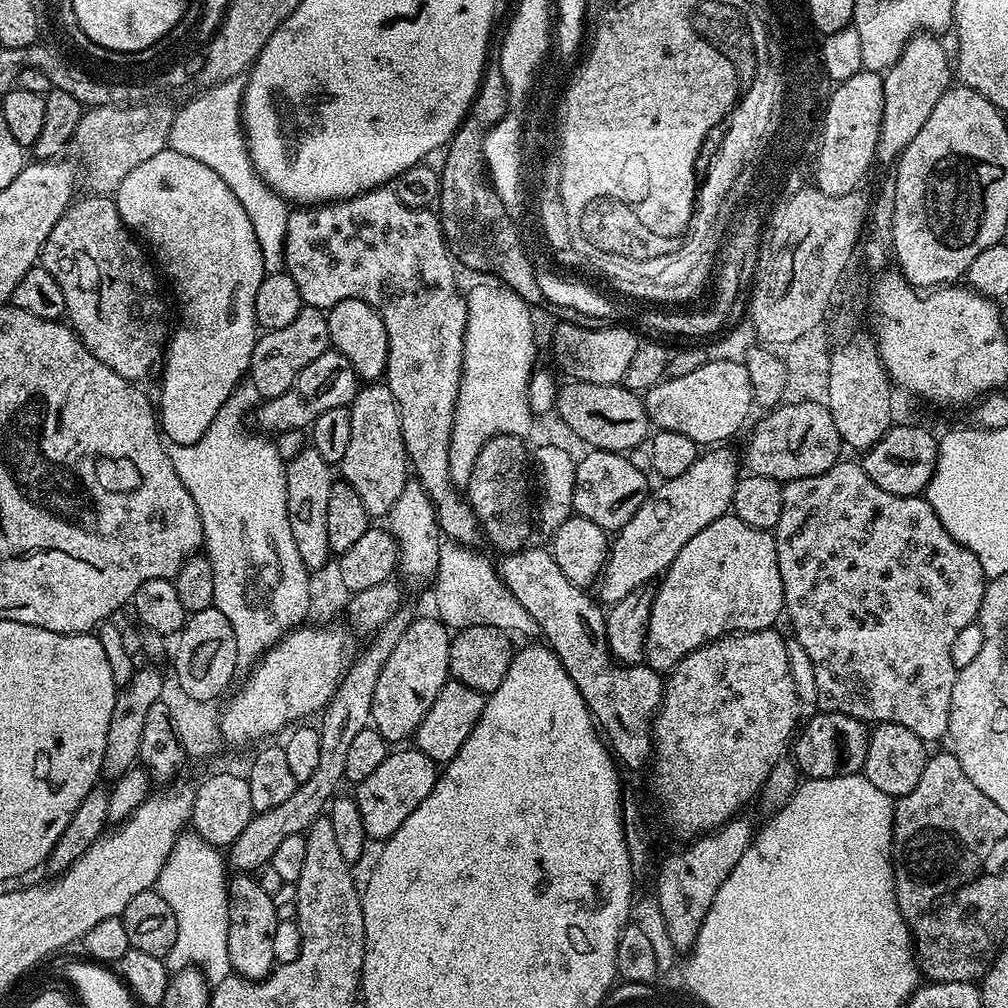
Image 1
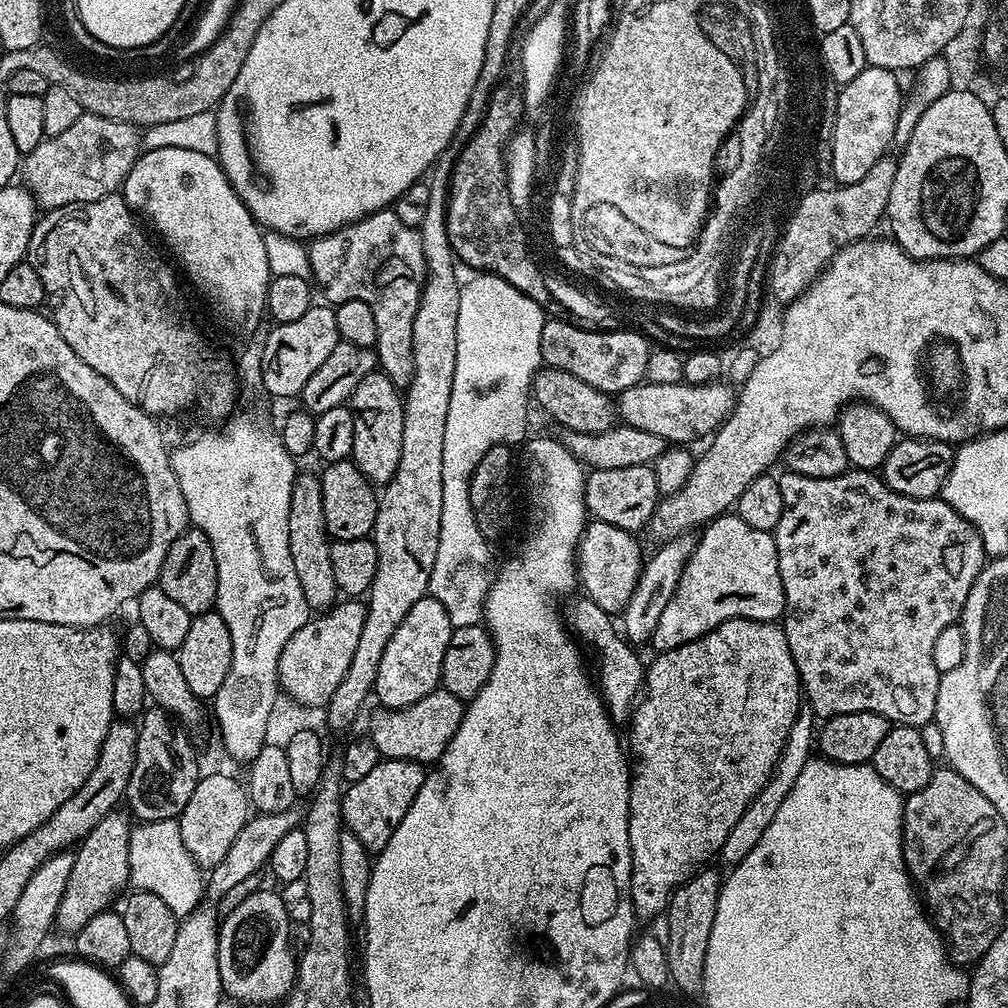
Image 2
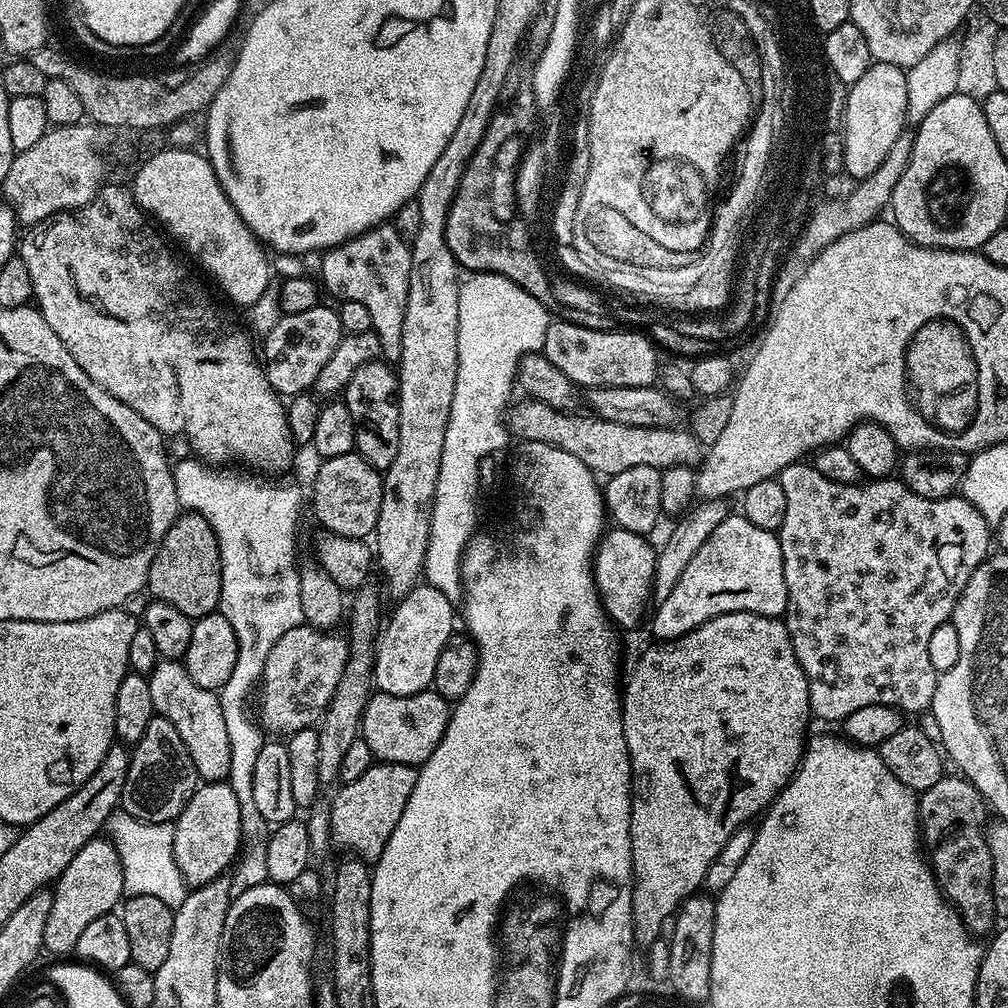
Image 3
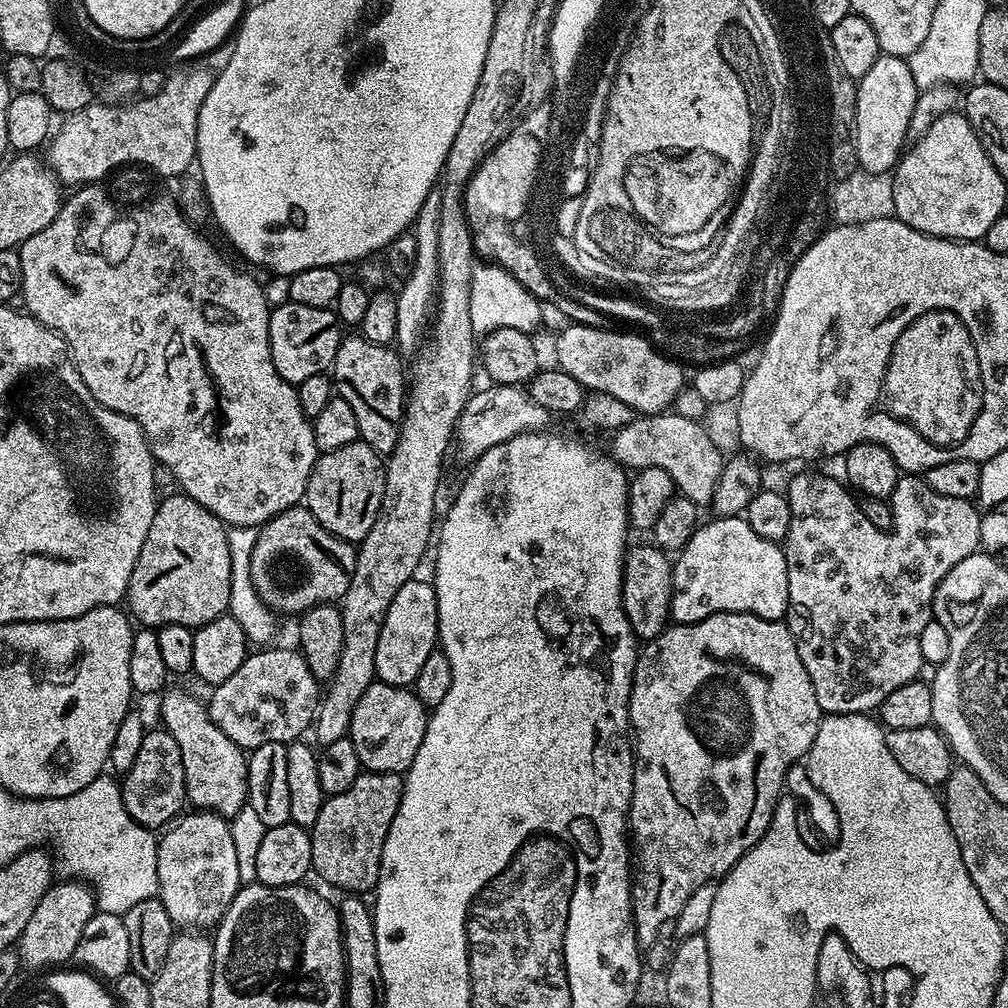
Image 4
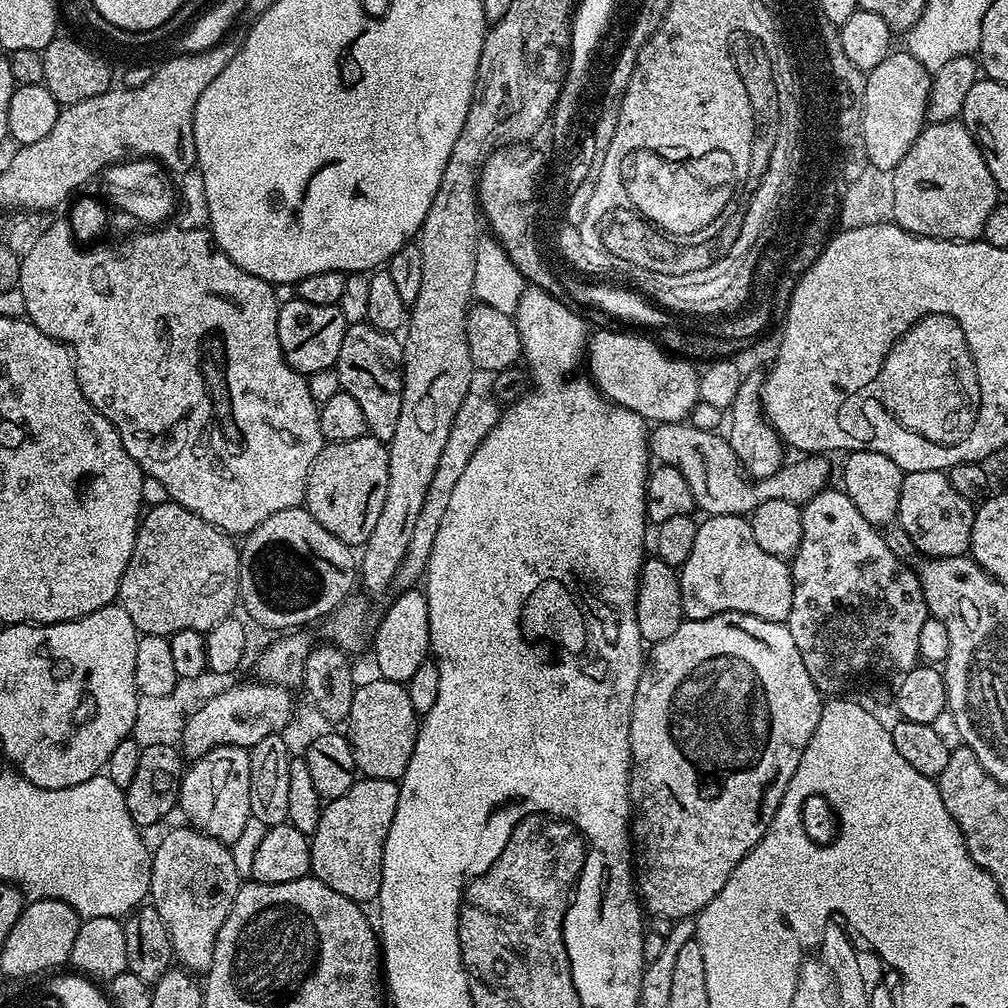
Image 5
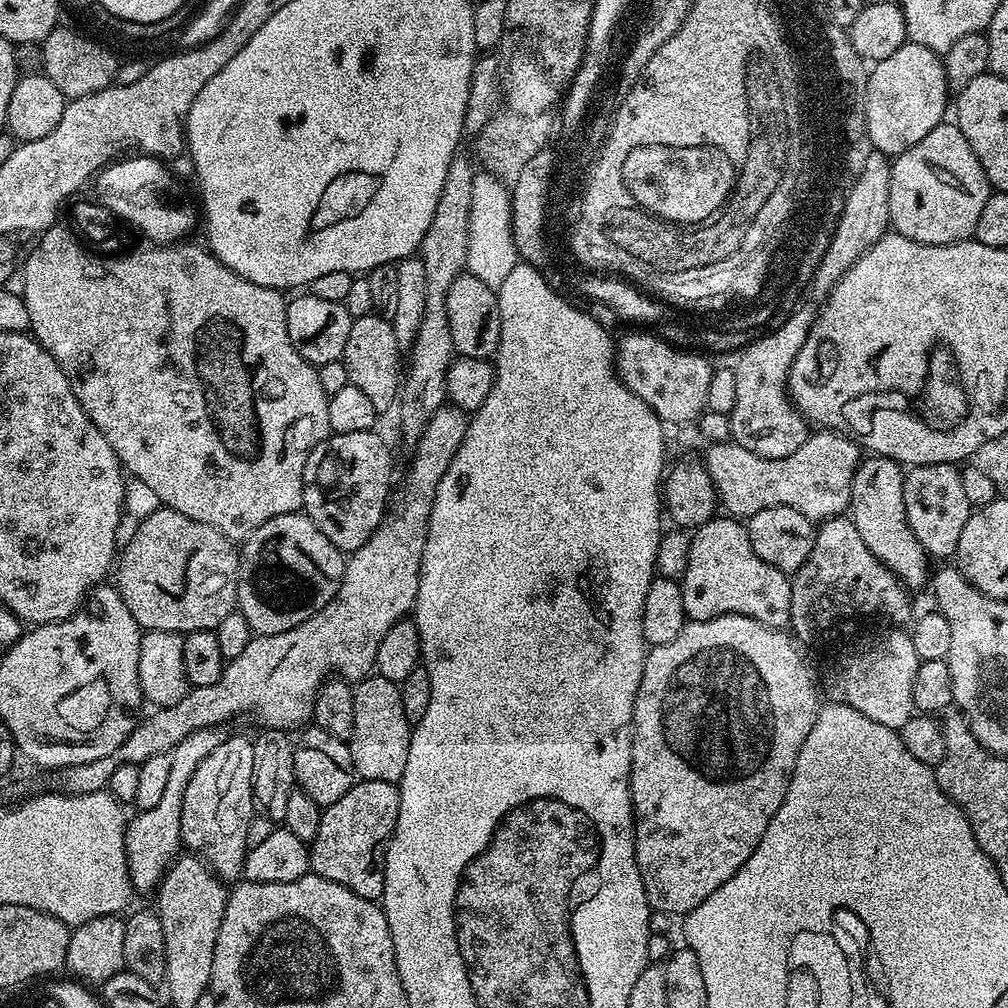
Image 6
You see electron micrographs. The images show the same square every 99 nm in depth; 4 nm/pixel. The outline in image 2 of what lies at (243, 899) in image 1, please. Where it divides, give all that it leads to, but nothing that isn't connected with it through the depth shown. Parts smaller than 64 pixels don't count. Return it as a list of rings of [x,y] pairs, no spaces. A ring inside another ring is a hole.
[[[259,890],[250,894],[244,902],[234,906],[227,913],[228,917],[223,917],[220,925],[220,937],[218,938],[218,970],[222,978],[222,986],[224,987],[224,996],[239,1000],[241,1005],[248,1006],[248,1004],[276,1004],[279,1005],[284,997],[292,991],[293,984],[296,983],[296,966],[298,963],[297,953],[292,953],[292,924],[288,921],[288,908],[284,905],[284,900],[276,892],[265,892]]]

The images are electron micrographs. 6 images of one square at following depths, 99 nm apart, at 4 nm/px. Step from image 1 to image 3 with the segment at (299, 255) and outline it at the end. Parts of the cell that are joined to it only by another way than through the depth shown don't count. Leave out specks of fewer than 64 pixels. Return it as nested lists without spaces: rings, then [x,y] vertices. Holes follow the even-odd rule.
[[[381,226],[336,248],[327,249],[322,259],[319,279],[323,287],[336,288],[337,297],[362,302],[362,306],[366,306],[372,315],[371,329],[380,339],[383,359],[388,362],[399,361],[402,318],[412,265],[411,247],[401,239],[395,227]]]

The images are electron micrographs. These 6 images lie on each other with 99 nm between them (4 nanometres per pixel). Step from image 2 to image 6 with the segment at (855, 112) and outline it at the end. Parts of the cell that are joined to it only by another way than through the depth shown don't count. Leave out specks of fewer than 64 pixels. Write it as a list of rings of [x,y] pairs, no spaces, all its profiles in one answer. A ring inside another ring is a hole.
[[[905,42],[901,48],[894,50],[894,54],[890,54],[890,58],[882,58],[875,61],[871,65],[868,74],[868,89],[865,94],[865,116],[868,123],[868,137],[872,140],[872,147],[875,151],[880,152],[883,156],[895,158],[901,156],[906,150],[910,150],[910,146],[914,146],[918,142],[922,142],[922,138],[926,138],[926,134],[930,134],[930,130],[934,130],[945,119],[944,111],[950,108],[950,89],[948,87],[948,79],[946,78],[946,70],[944,69],[944,61],[934,50],[930,50],[921,44]]]

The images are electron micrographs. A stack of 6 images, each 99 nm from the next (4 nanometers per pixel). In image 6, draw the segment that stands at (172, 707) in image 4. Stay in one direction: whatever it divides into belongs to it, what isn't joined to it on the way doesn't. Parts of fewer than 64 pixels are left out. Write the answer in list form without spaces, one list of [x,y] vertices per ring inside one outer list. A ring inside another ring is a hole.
[[[229,735],[218,746],[218,750],[206,757],[198,770],[194,770],[182,798],[180,838],[183,847],[191,855],[199,856],[225,882],[235,881],[241,875],[244,857],[248,854],[246,834],[254,817],[253,774],[252,740]]]

